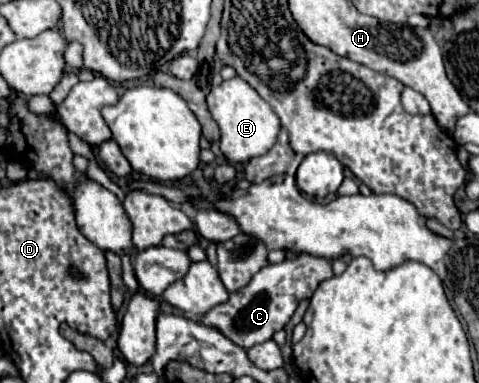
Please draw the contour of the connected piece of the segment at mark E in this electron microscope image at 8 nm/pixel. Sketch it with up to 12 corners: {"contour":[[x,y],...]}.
{"contour":[[242,78],[208,94],[230,164],[264,156],[280,120]]}

